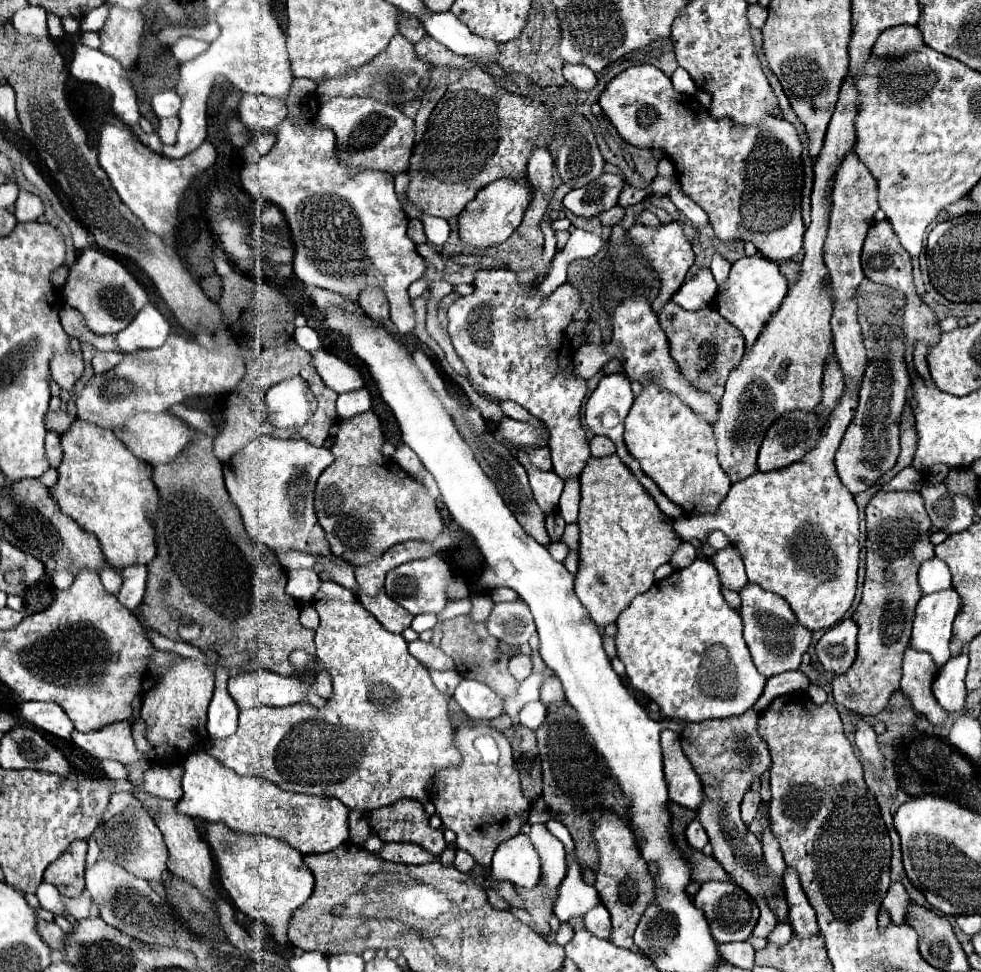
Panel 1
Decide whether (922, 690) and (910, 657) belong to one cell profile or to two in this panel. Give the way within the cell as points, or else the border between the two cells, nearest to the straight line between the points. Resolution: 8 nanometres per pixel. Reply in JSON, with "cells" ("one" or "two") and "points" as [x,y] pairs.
{"cells":"one","points":[[924,685]]}

